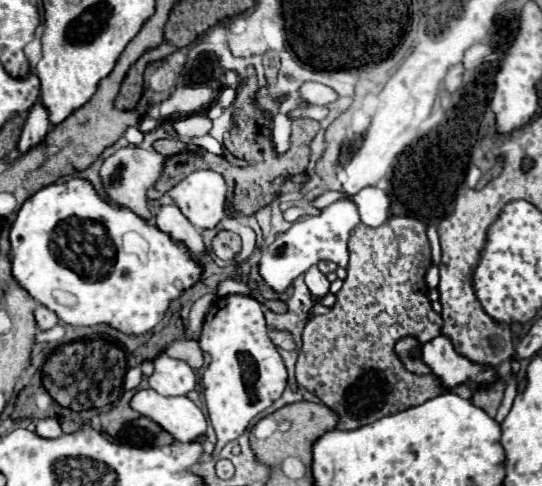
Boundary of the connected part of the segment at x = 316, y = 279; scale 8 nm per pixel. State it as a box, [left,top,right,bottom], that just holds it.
[304,265,330,295]

